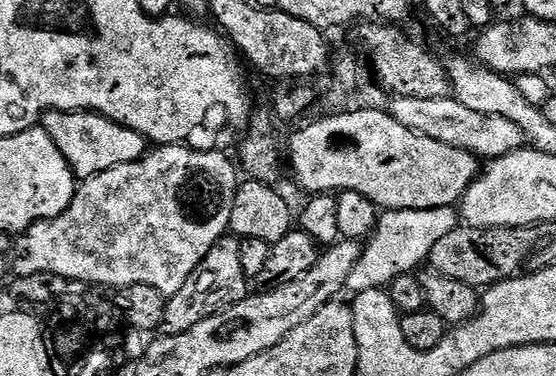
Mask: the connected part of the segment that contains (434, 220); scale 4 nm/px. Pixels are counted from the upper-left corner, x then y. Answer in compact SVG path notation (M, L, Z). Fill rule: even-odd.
M451 206L440 209L383 211L377 219L376 229L361 249L358 262L350 272L345 289L350 294L362 294L382 286L389 287L400 275L411 274L416 270L416 266L422 266L434 245L459 225L459 213Z

